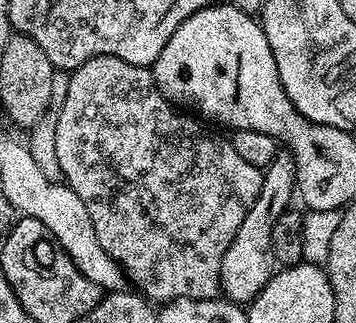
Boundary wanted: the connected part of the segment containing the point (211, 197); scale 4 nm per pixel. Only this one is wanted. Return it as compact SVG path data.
M101 55L81 63L81 67L70 70L69 74L69 89L66 92L65 101L57 109L57 163L60 164L65 184L81 197L81 202L85 203L85 207L88 208L89 218L92 220L93 230L96 231L99 244L123 269L126 280L152 303L166 303L179 299L213 300L218 298L221 293L219 288L221 259L225 251L229 251L229 243L233 243L241 223L245 223L245 215L249 215L249 207L253 207L253 203L257 203L257 195L261 195L263 170L253 167L253 163L245 163L245 159L241 159L241 155L233 151L231 142L226 136L218 137L214 133L216 132L214 128L180 111L168 101L157 87L154 72L146 65L134 65L125 63L125 59Z

